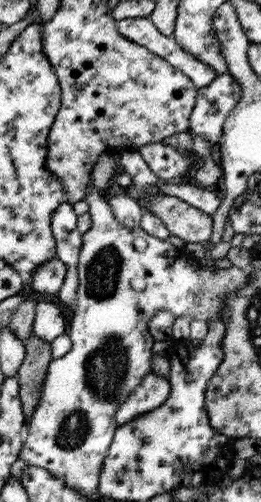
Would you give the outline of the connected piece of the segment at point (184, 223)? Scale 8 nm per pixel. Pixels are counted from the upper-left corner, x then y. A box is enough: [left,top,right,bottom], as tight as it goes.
[139,193,213,243]

